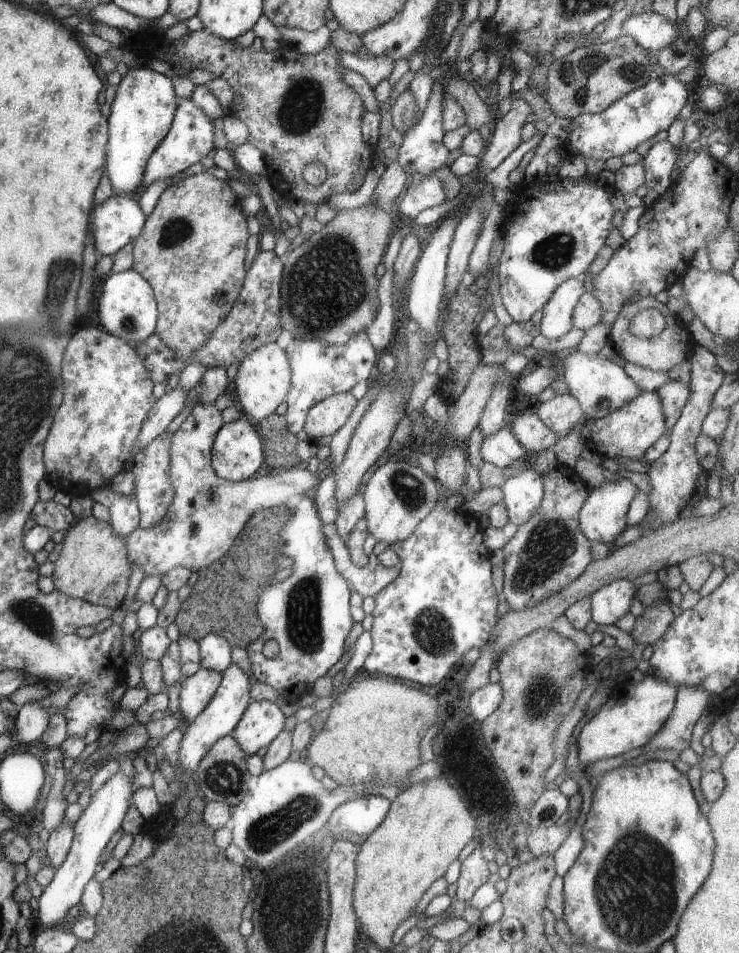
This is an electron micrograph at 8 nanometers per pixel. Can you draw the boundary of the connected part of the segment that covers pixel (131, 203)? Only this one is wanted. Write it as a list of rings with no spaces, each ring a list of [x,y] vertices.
[[[109,196],[101,204],[92,206],[88,227],[92,229],[93,246],[101,256],[112,255],[139,234],[145,218],[133,198]]]

